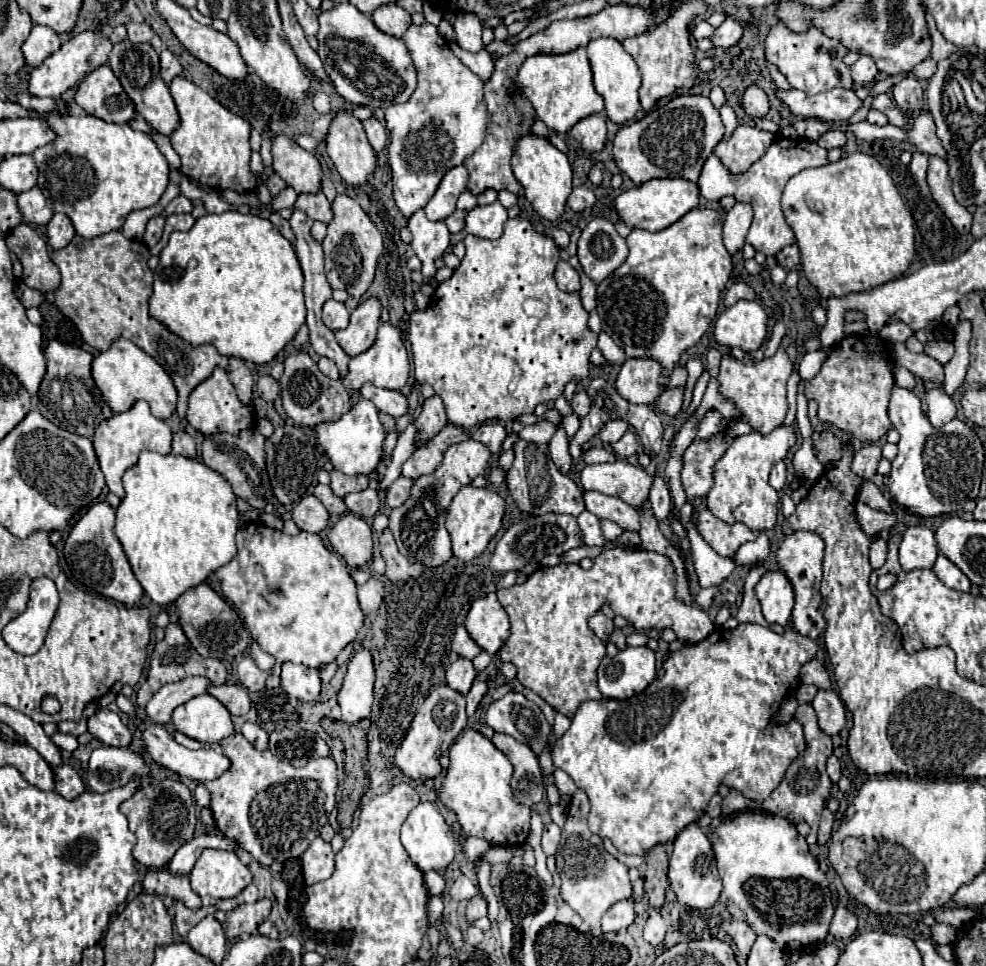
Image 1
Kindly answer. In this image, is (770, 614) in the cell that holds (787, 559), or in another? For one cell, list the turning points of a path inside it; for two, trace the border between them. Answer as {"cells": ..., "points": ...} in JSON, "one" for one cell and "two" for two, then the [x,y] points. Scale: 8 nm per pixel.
{"cells":"two","points":[[779,569],[790,581],[794,591],[795,602],[791,623]]}

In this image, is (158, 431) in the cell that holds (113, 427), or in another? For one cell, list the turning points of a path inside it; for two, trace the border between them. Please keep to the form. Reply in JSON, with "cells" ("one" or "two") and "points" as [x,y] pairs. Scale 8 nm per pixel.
{"cells":"one","points":[[124,421]]}

